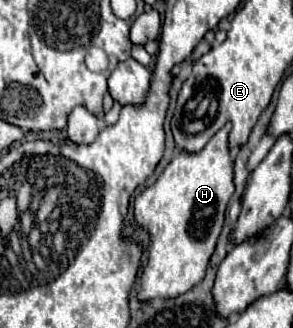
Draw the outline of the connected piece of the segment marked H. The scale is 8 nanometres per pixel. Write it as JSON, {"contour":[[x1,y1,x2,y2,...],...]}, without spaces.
{"contour":[[230,123,222,127,200,153,188,155,180,151,168,163,158,181,134,199,134,223,150,235,148,263,142,271,138,291,138,299,142,303,180,297,202,281,224,227,228,199,234,193,228,133]]}

